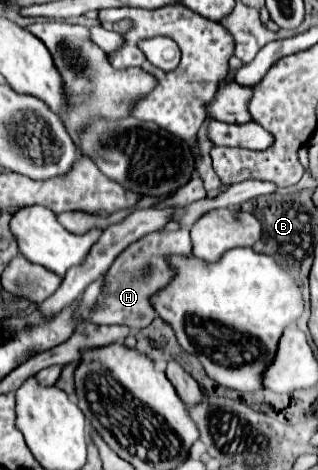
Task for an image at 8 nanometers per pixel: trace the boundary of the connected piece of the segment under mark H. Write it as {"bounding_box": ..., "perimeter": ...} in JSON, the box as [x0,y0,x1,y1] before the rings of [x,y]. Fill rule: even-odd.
{"bounding_box":[95,229,191,331],"perimeter":[[[177,229],[177,231],[155,231],[151,235],[145,235],[143,239],[135,241],[127,251],[115,259],[115,263],[109,267],[105,275],[105,287],[95,306],[95,323],[97,325],[127,325],[133,331],[139,331],[147,327],[155,319],[155,309],[151,305],[151,297],[165,289],[175,279],[175,267],[165,261],[173,255],[191,255],[191,237],[189,229]]]}

